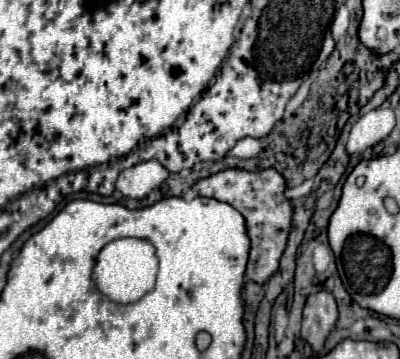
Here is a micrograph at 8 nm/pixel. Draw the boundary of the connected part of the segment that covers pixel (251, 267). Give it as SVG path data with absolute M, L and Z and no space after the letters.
M231 168L231 170L211 174L209 178L195 182L193 186L193 190L199 196L227 202L243 214L247 222L247 234L251 238L247 278L259 284L265 284L277 272L281 254L287 246L287 236L289 236L291 220L293 220L293 208L291 208L291 202L283 194L285 188L287 188L285 178L275 168L267 168L261 172L245 172L245 170Z

